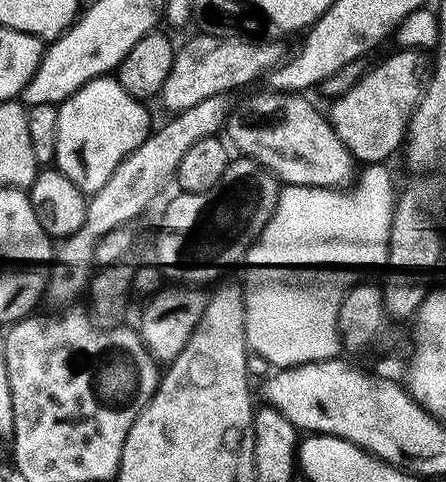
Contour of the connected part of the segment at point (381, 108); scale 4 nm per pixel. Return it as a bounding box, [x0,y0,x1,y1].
[329,49,429,164]

